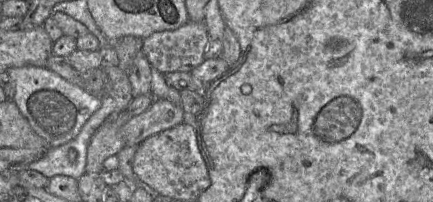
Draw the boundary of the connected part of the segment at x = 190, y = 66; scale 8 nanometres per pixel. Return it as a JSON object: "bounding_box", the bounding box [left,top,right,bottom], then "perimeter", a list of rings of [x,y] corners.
{"bounding_box":[142,21,210,74],"perimeter":[[[189,21],[178,29],[153,33],[143,39],[142,52],[151,67],[162,74],[176,71],[190,73],[205,61],[204,52],[209,41],[210,38],[205,24]]]}

